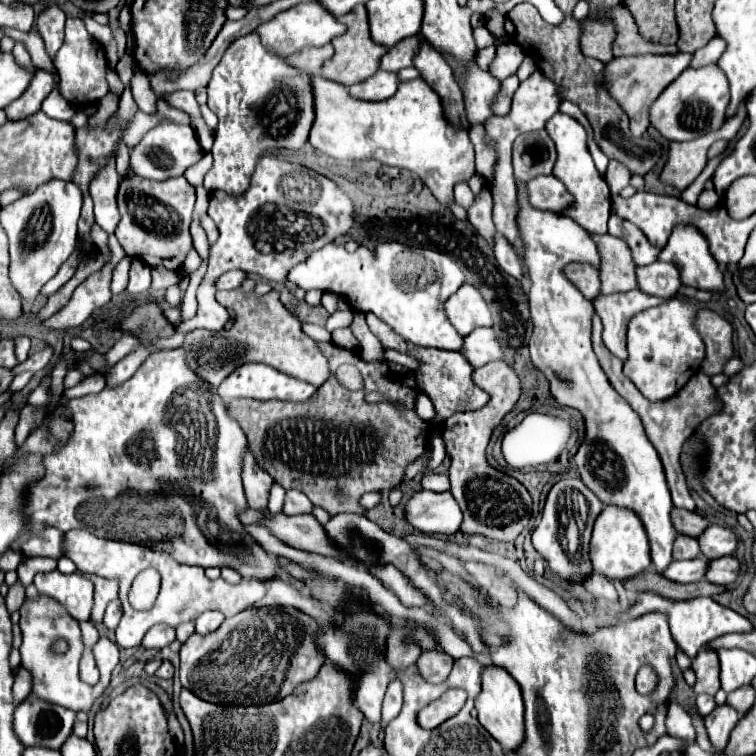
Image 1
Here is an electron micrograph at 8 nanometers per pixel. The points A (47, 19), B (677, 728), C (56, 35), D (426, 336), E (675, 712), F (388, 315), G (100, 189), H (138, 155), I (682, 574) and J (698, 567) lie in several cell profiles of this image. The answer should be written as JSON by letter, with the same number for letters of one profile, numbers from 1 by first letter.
{"A":1,"B":2,"C":1,"D":3,"E":2,"F":3,"G":4,"H":5,"I":6,"J":6}

